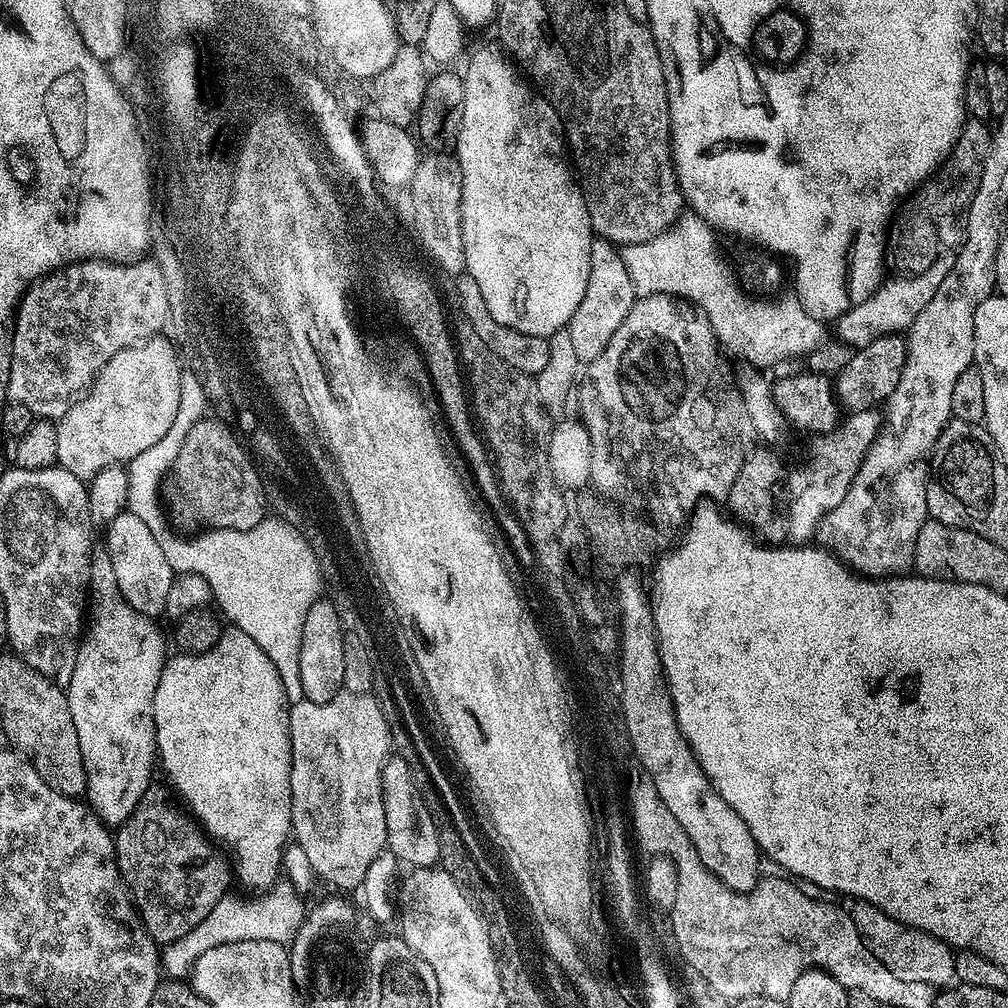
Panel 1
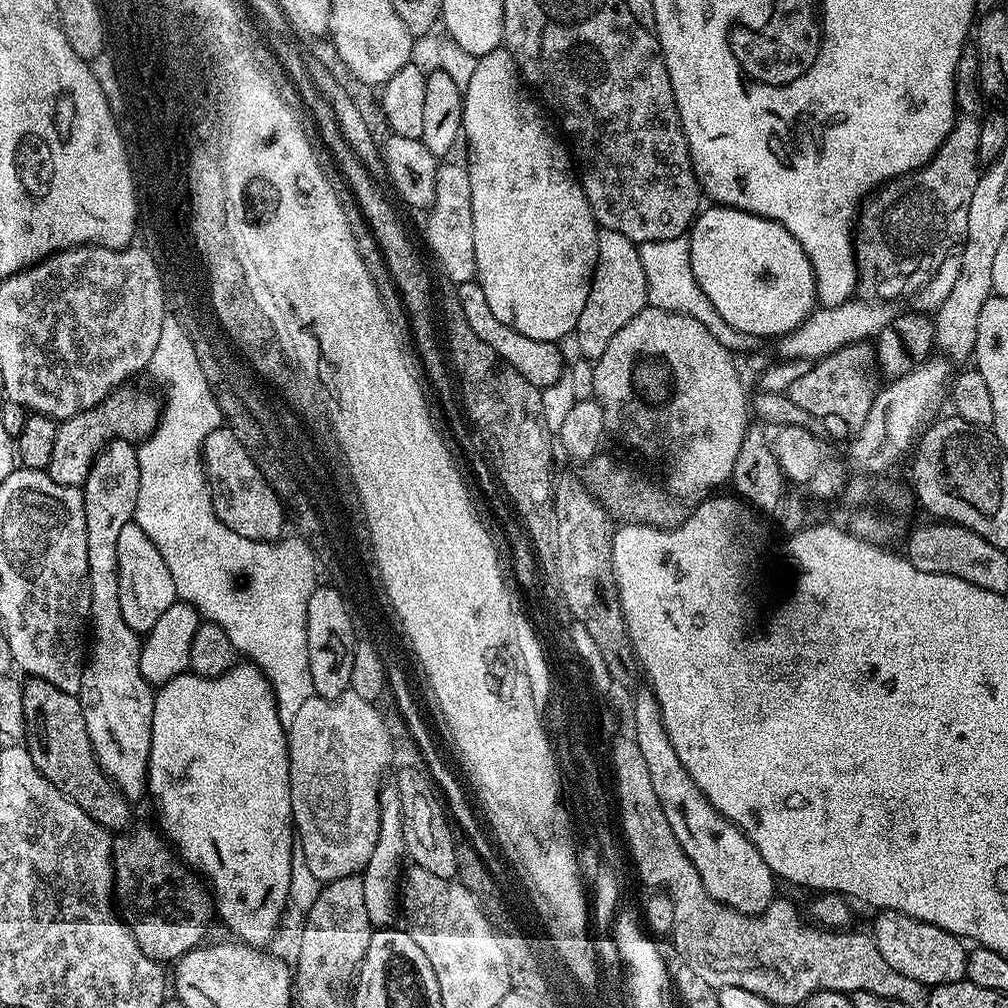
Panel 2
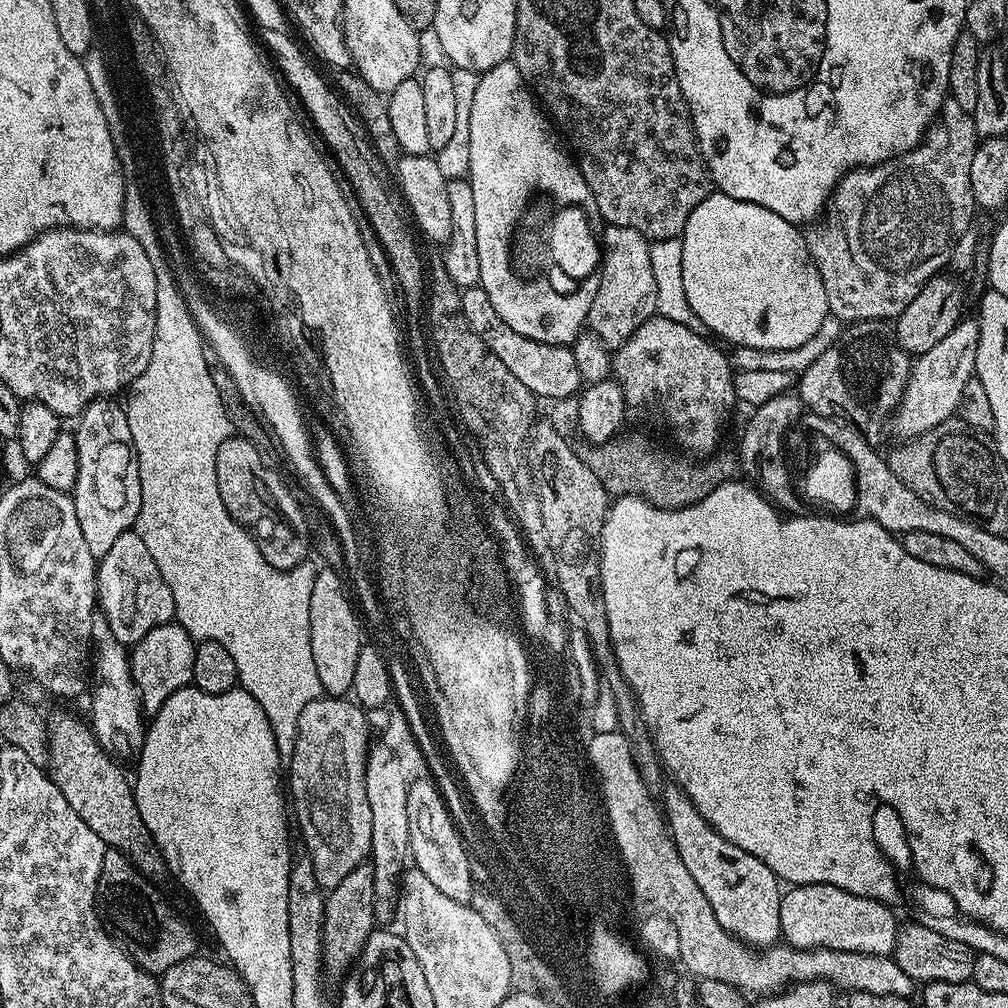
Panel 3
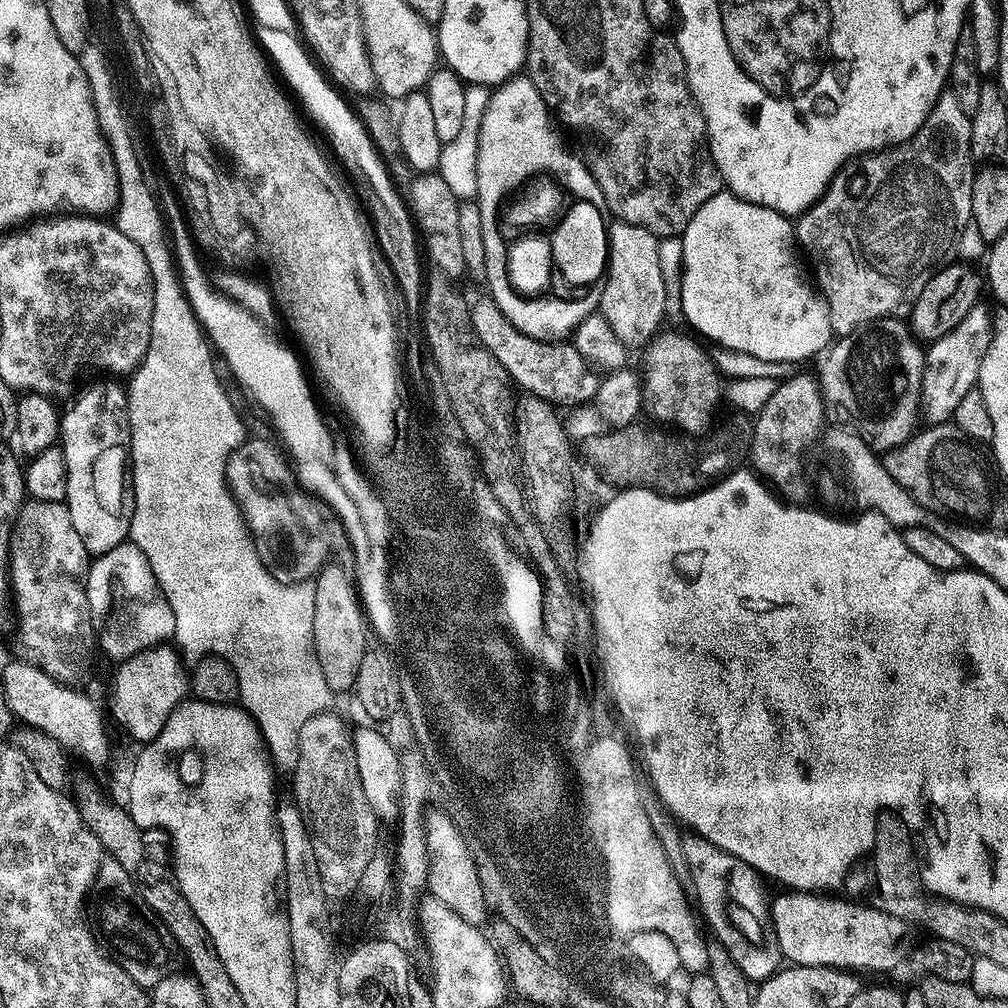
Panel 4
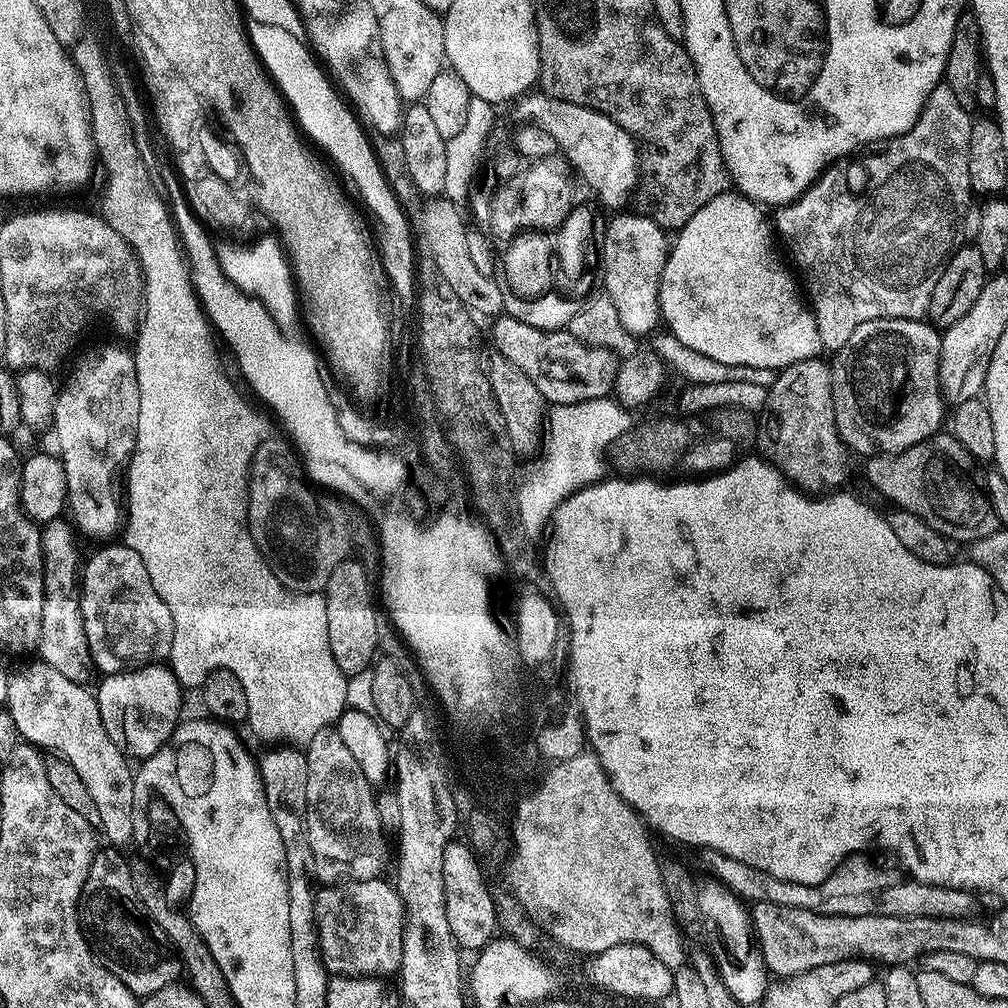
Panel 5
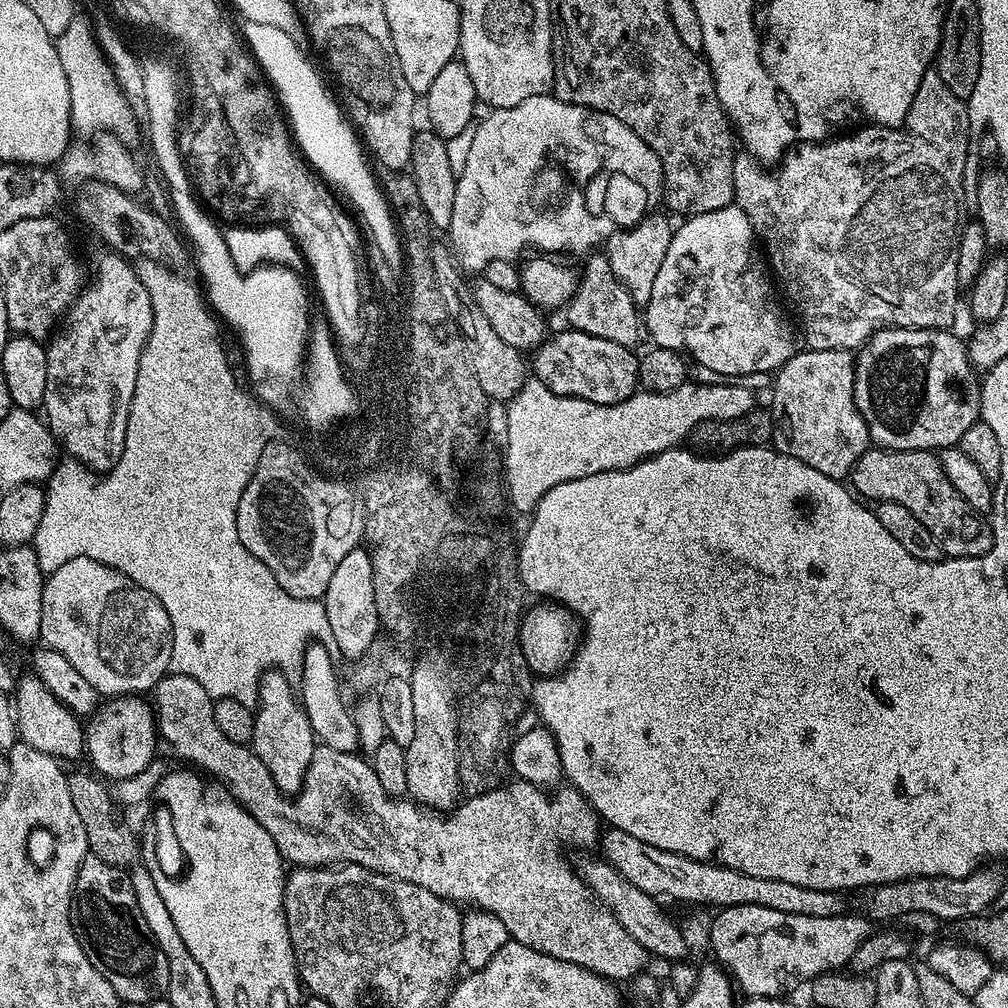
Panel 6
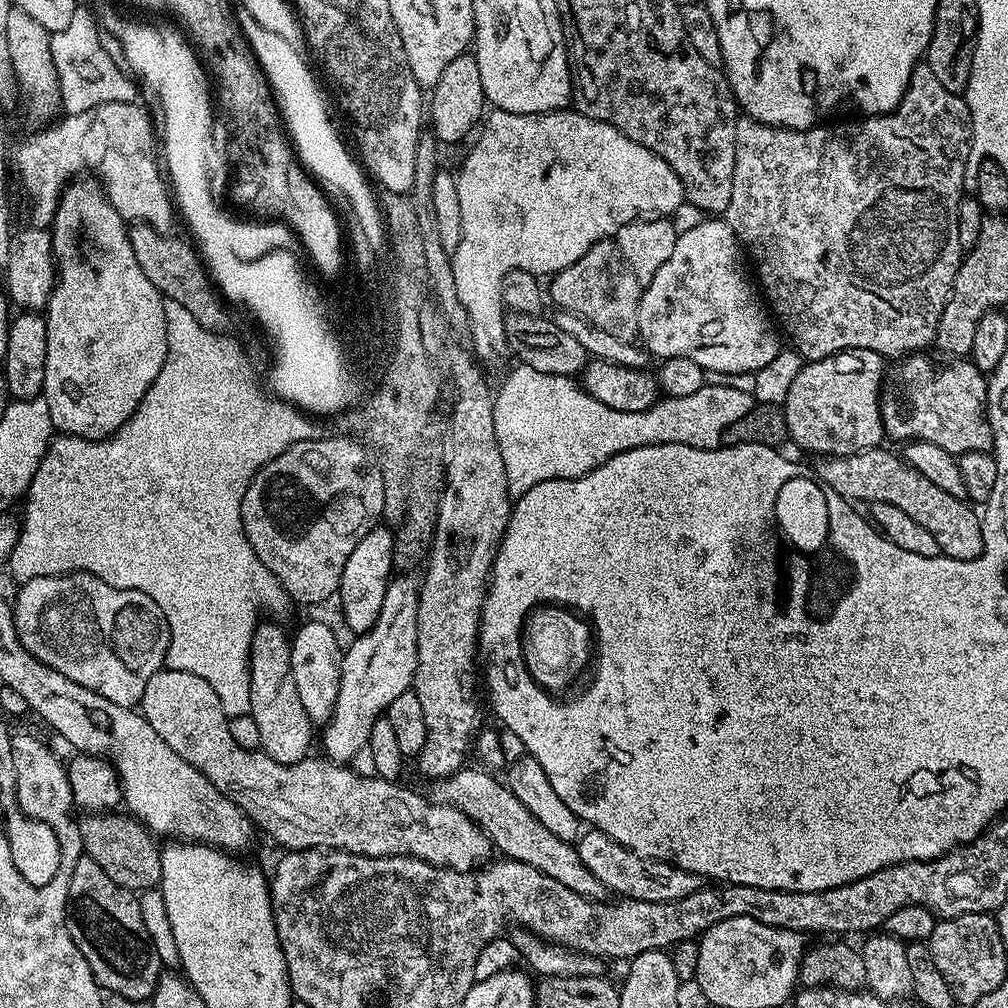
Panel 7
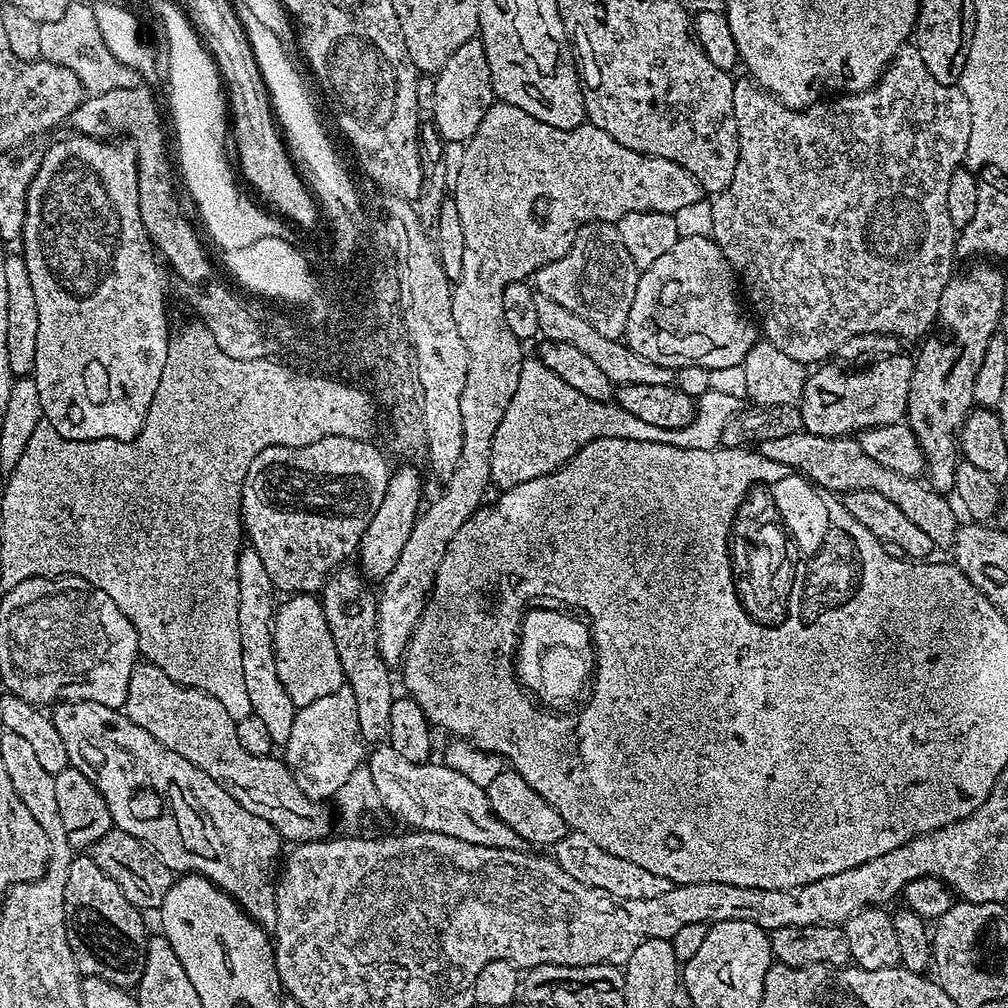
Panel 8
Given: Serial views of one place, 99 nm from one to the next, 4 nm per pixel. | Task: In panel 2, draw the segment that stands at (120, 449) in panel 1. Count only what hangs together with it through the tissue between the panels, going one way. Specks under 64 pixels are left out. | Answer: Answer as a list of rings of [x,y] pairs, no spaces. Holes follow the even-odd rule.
[[[117,391],[101,404],[88,408],[77,416],[59,421],[54,438],[54,455],[51,456],[46,469],[50,478],[63,484],[83,485],[93,462],[96,461],[96,455],[108,441],[119,438],[136,442],[151,433],[158,423],[157,405],[155,408],[152,404],[144,404],[142,397],[124,391]]]

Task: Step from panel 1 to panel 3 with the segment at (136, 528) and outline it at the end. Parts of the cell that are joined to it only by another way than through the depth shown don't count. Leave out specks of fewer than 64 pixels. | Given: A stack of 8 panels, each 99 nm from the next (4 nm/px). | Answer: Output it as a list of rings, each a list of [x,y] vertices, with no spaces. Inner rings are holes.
[[[134,530],[118,534],[114,546],[110,546],[110,550],[98,562],[96,590],[113,636],[125,646],[138,643],[146,638],[146,634],[150,634],[150,630],[169,623],[176,615],[170,586],[166,586],[158,566],[154,566],[154,558],[150,558],[146,542],[142,542]]]

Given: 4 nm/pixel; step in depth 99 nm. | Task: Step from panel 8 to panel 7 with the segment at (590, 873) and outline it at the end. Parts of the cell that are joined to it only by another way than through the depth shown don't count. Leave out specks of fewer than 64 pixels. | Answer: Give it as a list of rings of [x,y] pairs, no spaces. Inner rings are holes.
[[[595,830],[586,832],[574,844],[578,858],[609,893],[617,892],[617,897],[642,902],[674,902],[678,898],[686,898],[686,894],[694,894],[702,886],[702,877],[690,870],[682,870],[674,863],[642,858],[606,834]]]

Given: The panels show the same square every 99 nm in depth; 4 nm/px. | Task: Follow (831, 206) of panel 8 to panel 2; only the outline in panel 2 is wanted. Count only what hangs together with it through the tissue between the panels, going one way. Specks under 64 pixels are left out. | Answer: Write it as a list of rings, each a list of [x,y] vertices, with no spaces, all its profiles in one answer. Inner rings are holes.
[[[961,115],[952,125],[940,149],[923,168],[909,172],[903,179],[885,183],[878,195],[869,195],[863,201],[854,224],[855,275],[858,277],[861,297],[872,302],[895,302],[899,296],[913,297],[927,283],[948,252],[953,251],[967,237],[970,198],[974,198],[974,186],[978,186],[982,171],[982,161],[978,154],[979,133],[980,120],[974,116]]]

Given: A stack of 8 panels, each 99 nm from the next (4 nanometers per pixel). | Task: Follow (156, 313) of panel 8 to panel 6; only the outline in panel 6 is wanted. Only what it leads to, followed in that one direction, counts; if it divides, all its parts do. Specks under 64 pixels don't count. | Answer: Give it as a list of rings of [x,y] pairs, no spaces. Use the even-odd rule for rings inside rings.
[[[108,250],[105,253],[96,264],[96,277],[93,280],[91,277],[90,283],[68,309],[62,327],[47,345],[46,398],[42,405],[43,419],[63,451],[65,448],[78,463],[93,468],[96,474],[108,472],[118,458],[122,458],[128,415],[138,378],[138,362],[154,322],[150,294],[146,286],[142,286],[135,267],[119,252]]]

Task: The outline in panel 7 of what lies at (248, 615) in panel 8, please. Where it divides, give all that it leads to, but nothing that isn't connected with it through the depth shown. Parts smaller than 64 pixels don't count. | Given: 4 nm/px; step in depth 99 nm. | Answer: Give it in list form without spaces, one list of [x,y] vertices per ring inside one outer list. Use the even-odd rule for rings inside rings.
[[[257,623],[252,641],[250,642],[250,654],[248,655],[248,673],[250,674],[250,715],[258,724],[258,733],[261,738],[259,751],[274,758],[274,762],[283,764],[297,764],[309,755],[308,747],[312,744],[312,720],[313,717],[302,706],[302,698],[298,698],[298,686],[294,686],[294,674],[290,666],[289,633],[284,633],[276,624]]]

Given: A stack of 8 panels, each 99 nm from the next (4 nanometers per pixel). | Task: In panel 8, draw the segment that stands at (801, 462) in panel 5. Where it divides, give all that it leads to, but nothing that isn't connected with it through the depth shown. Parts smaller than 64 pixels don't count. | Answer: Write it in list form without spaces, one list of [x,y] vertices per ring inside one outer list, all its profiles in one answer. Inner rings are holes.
[[[897,354],[871,361],[861,367],[861,372],[843,372],[832,362],[817,367],[809,375],[799,403],[803,431],[819,436],[852,436],[868,428],[901,423],[908,410],[913,363],[911,355]]]

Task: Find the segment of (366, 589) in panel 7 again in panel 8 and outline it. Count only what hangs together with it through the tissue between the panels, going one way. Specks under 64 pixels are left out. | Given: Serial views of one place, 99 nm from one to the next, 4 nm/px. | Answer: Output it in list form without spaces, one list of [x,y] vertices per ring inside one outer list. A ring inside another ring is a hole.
[[[400,468],[397,472],[395,469],[389,475],[382,506],[378,506],[374,518],[370,518],[370,526],[366,526],[366,534],[362,534],[358,549],[358,567],[369,581],[383,582],[390,570],[398,566],[398,558],[402,558],[402,550],[410,538],[410,530],[414,530],[416,518],[422,511],[420,499],[423,496],[424,480],[418,469]]]

